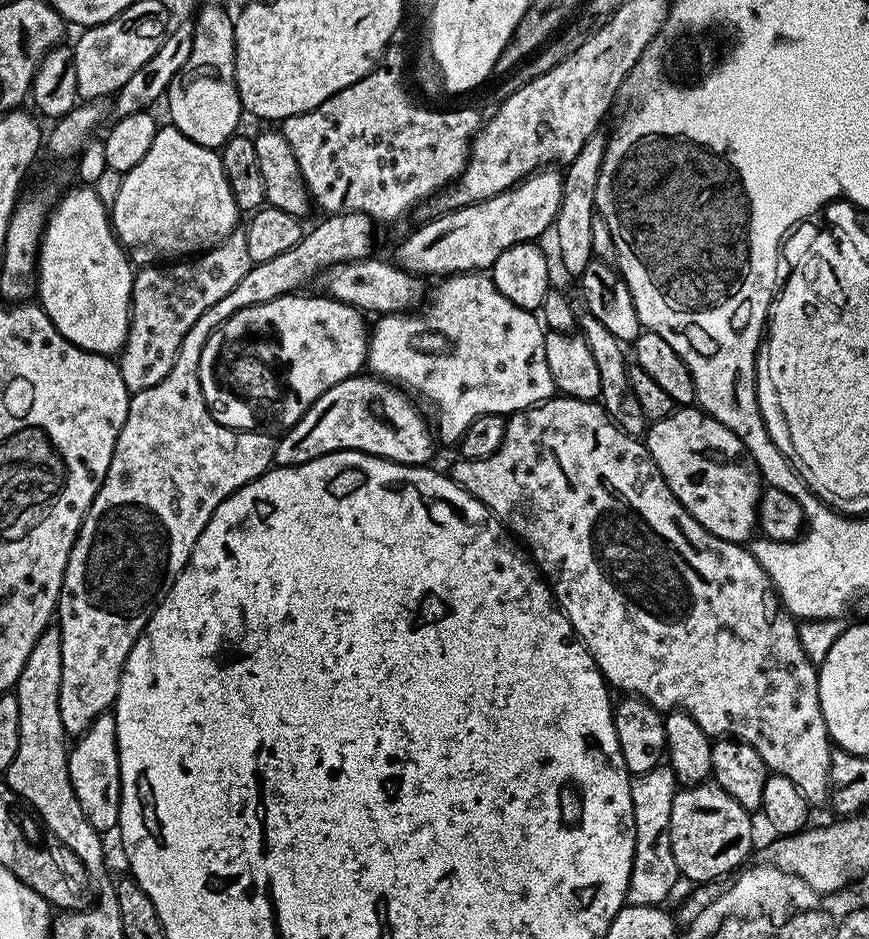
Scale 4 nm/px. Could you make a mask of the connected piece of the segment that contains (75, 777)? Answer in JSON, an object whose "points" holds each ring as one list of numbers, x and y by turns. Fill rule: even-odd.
{"points":[[111,711,96,716,94,722,85,732,79,733,80,740,71,745,68,753,68,773,74,786,74,794,86,814,86,818,96,828,97,832,107,833,107,828,115,829,120,822,120,755,116,745,116,717]]}

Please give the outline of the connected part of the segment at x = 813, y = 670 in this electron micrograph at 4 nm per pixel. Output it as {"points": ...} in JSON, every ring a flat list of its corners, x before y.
{"points":[[560,394,544,401,543,404,533,404,521,412,511,413,507,422,506,438,502,438,502,446,498,446,494,454,481,460,457,459,456,465,450,469,450,475,458,486,462,486,471,496,481,500,513,537,532,547,531,559,546,577,548,587,552,589,561,612,567,616,572,624,573,633,600,667,605,681,613,689,621,688,621,693,635,694,647,704,653,704,655,708,676,709,690,714,709,738,728,737,745,740,747,744,754,746,754,750,758,750,769,773,790,778,790,782,794,782,794,786,798,786,801,794,808,799,809,805,827,805,830,800,834,748,830,743,826,722,823,720,822,706,819,705,818,668,810,662,810,658,806,658,797,621,784,611,775,588,768,581,766,570,762,570,762,566,752,557,751,551,744,544,723,540,703,528,686,511,682,502,674,498,670,486,666,486,647,447,637,437,626,435,599,403,574,400,571,396]]}

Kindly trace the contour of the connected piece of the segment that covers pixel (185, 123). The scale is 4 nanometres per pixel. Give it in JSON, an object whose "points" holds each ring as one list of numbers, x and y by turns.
{"points":[[208,4,204,8,203,6,197,11,193,21,193,31,192,31,192,44,191,44,191,54,190,58,187,59,186,66,173,78,171,85,168,87,166,93,166,101,168,100,168,112,170,114,171,125,178,129,178,131,191,141,198,142,199,145,206,146,207,148,219,149,223,147,224,143,229,140,230,137,237,133,237,128,240,122,240,116,243,117,244,111,241,106,240,95,237,92,236,84,236,27,235,19,232,14,228,14,222,7,216,4]]}

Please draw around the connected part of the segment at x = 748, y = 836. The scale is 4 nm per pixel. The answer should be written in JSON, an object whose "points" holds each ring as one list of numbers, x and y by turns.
{"points":[[714,782,693,784,679,789,670,806,670,850,674,850,674,862,677,873,688,880,697,880,700,886,707,885,708,880,716,880,727,872,732,872,752,852,752,819,745,808,738,806,726,790]]}

